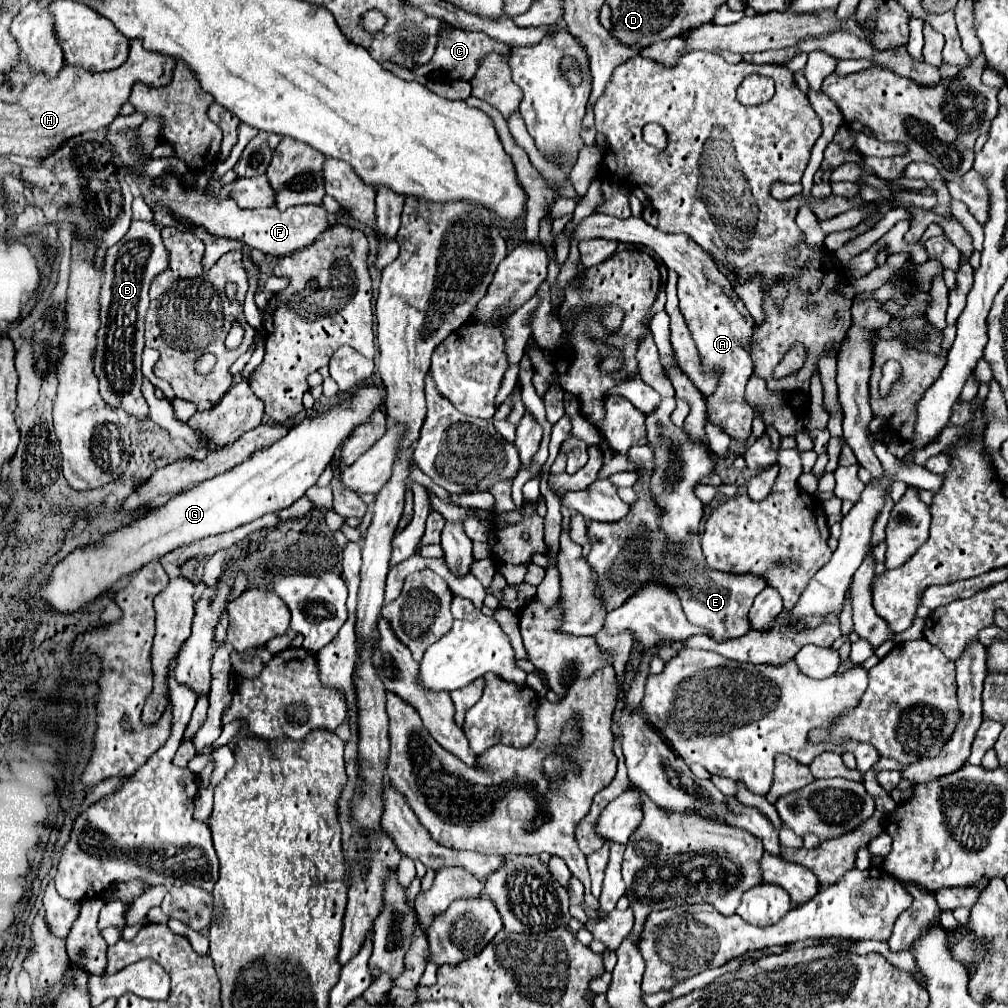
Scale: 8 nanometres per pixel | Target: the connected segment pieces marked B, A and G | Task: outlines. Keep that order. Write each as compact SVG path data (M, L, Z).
M133 221L127 235L107 249L105 255L105 281L101 287L101 329L97 333L95 375L99 377L101 397L107 405L125 409L129 415L143 419L149 413L147 401L141 395L141 353L143 353L143 319L149 307L149 285L155 275L167 269L167 249L163 247L161 231L153 223Z
M593 213L581 219L571 231L571 239L575 241L597 239L597 237L611 239L617 243L639 243L639 245L651 247L663 259L663 263L679 275L679 283L677 283L679 309L691 329L693 341L701 357L701 367L703 371L715 371L715 369L721 371L715 393L707 397L711 423L719 423L719 427L723 427L723 431L727 431L731 439L745 443L751 435L751 421L753 421L753 411L743 399L745 385L753 369L751 357L749 357L753 317L749 315L749 311L745 309L737 293L731 289L729 279L717 269L713 259L699 245L695 245L693 239L689 239L685 233L679 233L679 235L661 233L659 229L651 227L641 217L617 219L617 217Z
M365 385L355 393L355 397L333 405L329 413L303 419L281 441L265 451L257 451L239 467L199 483L191 491L173 497L167 505L151 509L145 517L139 517L129 527L107 535L101 543L73 551L69 557L57 563L49 583L41 587L41 597L49 601L53 611L73 613L85 603L93 601L97 595L111 589L113 583L123 575L139 571L149 561L163 557L183 543L225 533L261 515L287 509L317 483L333 453L353 433L353 429L367 423L371 415L381 409L383 397L385 391L381 387Z

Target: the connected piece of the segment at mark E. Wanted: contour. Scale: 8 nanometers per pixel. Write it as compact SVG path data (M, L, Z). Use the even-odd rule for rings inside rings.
M633 447L629 451L629 459L641 465L639 481L635 491L639 501L631 505L631 511L625 519L617 523L597 523L589 521L589 539L593 543L587 563L591 571L595 571L597 597L603 601L607 611L621 607L643 583L659 581L667 585L679 597L683 605L685 617L699 627L713 631L713 639L725 641L733 637L745 635L751 625L747 613L753 605L753 599L767 587L767 579L761 575L727 575L705 565L699 533L691 535L691 543L687 547L679 547L679 543L663 543L663 535L659 535L659 507L655 507L655 499L651 499L649 479L651 471L651 449L649 447Z

